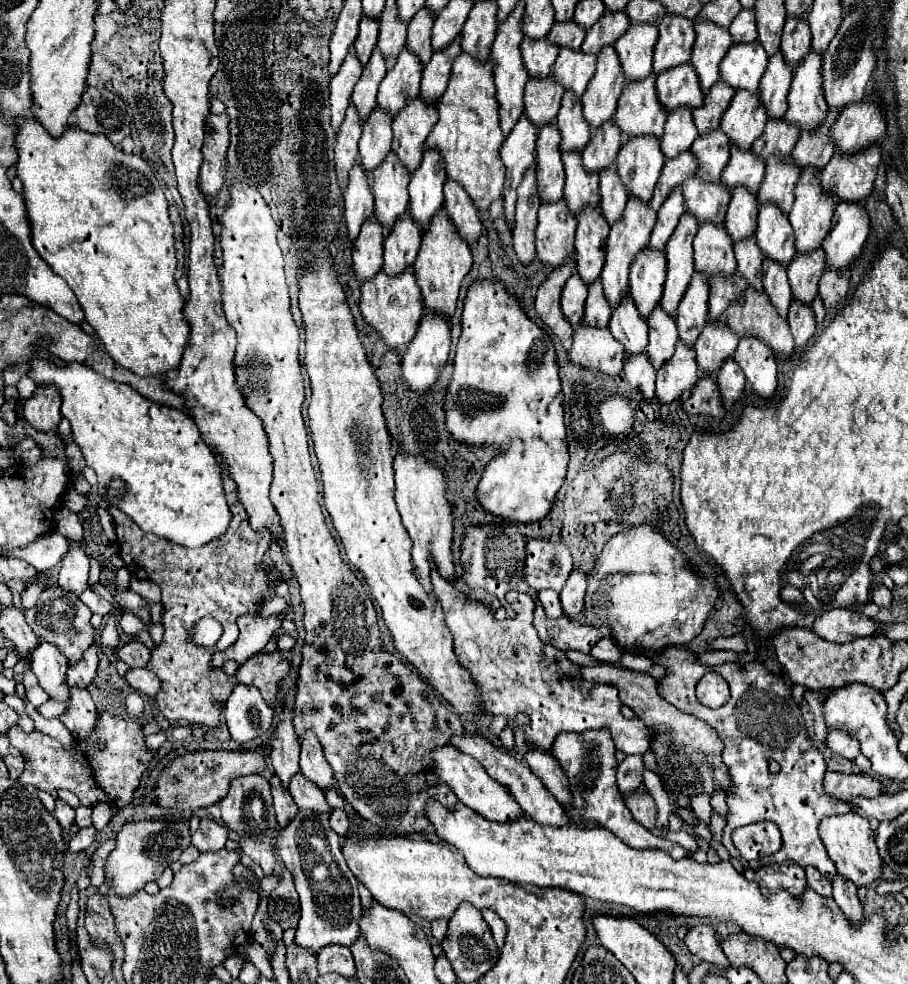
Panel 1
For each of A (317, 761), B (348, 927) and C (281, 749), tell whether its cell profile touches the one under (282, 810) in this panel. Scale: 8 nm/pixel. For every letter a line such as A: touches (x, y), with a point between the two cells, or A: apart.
A: apart
B: touches (289, 822)
C: touches (280, 782)

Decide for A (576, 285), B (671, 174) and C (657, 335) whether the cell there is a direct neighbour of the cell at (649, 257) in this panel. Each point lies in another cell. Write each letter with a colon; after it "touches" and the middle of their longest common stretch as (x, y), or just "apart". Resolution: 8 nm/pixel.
A: apart
B: apart
C: touches (652, 313)

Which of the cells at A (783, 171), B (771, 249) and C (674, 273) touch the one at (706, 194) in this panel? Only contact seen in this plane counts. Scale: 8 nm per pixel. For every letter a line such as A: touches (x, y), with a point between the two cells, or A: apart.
A: apart
B: apart
C: touches (693, 217)

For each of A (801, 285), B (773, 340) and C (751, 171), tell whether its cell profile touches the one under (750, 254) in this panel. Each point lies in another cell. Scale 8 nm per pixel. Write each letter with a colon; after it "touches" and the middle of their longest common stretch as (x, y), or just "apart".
A: apart
B: touches (754, 289)
C: apart

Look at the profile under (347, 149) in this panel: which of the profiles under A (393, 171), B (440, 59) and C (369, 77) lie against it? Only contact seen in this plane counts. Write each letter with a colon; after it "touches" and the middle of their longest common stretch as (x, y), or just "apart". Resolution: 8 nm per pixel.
A: apart
B: apart
C: touches (356, 112)

